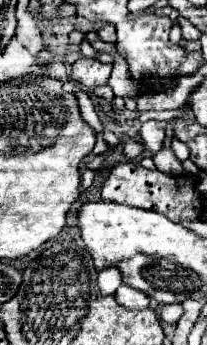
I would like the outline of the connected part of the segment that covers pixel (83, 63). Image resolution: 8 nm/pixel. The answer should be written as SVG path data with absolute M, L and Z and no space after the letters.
M78 58L72 64L72 80L76 80L78 84L86 86L86 88L96 88L102 84L108 84L112 72L112 64L102 64L94 58Z

